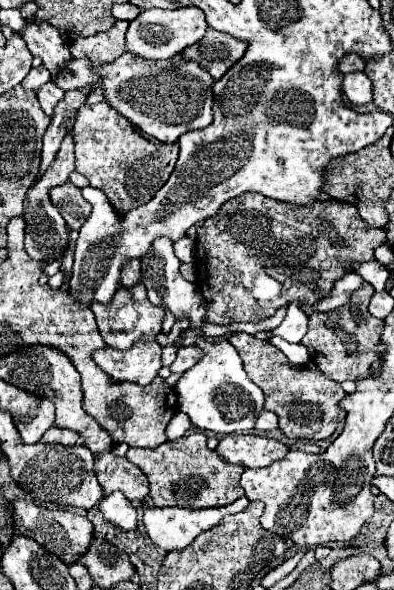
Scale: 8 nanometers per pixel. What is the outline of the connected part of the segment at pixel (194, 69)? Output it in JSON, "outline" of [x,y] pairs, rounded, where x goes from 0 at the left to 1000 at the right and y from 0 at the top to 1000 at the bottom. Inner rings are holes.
{"outline":[[[312,90],[277,110],[241,114],[221,98],[180,100],[160,129],[132,131],[160,154],[185,154],[231,141],[236,147],[266,147],[266,171],[348,212],[373,232],[414,242],[444,242],[464,225],[485,219],[520,219],[536,205],[541,178],[541,134],[495,103],[475,103],[459,93],[419,103],[373,103],[332,90]]]}

